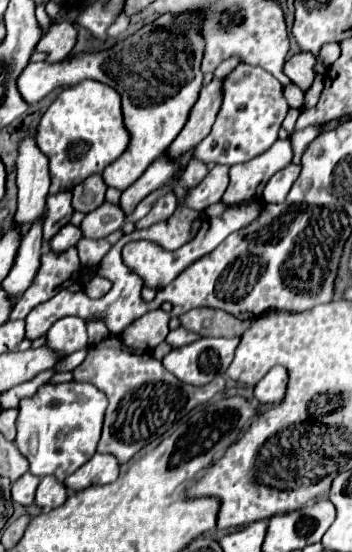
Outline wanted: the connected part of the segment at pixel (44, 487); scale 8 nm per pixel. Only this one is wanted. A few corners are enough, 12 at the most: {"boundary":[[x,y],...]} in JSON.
{"boundary":[[45,476],[37,488],[39,508],[57,508],[67,490],[61,482]]}

